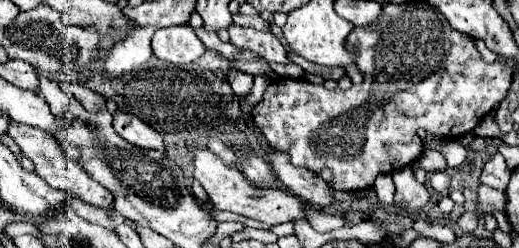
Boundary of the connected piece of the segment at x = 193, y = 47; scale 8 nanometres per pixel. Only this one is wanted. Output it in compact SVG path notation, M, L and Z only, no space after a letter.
M189 25L155 31L151 49L157 59L171 61L177 65L191 63L205 53L205 45L201 43L201 39L195 35L195 31Z

